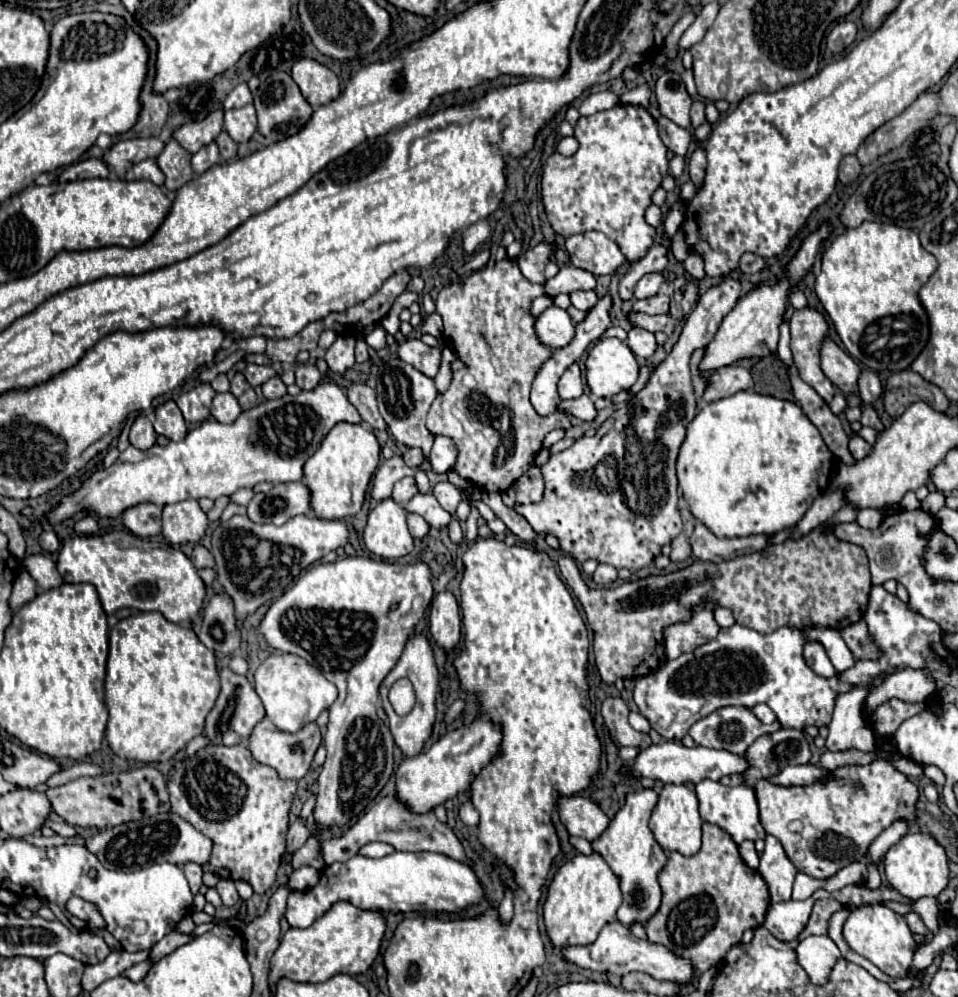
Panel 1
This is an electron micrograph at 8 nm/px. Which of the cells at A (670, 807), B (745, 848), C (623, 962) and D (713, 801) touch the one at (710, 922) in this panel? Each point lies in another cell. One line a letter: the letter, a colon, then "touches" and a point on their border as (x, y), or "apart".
A: touches (697, 851)
B: touches (743, 859)
C: touches (675, 954)
D: touches (722, 829)

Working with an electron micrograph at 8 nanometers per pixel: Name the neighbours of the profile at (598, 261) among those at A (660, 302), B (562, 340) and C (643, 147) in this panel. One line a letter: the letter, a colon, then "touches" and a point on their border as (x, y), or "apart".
A: apart
B: apart
C: touches (606, 235)

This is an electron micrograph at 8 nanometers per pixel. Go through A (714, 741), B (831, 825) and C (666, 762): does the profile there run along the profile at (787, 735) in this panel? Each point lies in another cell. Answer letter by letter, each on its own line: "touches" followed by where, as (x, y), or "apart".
A: touches (759, 737)
B: touches (758, 780)
C: touches (749, 764)

